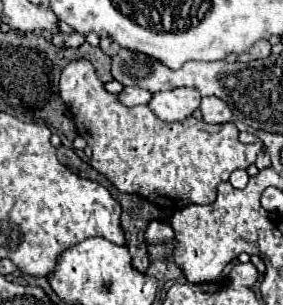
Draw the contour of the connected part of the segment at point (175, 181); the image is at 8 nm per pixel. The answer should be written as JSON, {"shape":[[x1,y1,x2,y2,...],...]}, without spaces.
{"shape":[[86,59,68,63,58,87,60,99,74,115,78,135,84,137,92,149,90,165,118,191,146,197,150,203,166,209,178,211,192,203,212,203,218,183,228,181,236,169,248,169,262,149,262,143,240,143,234,123,208,125,194,117,166,123,158,119,148,105,124,107,116,95,104,89,92,63]]}

